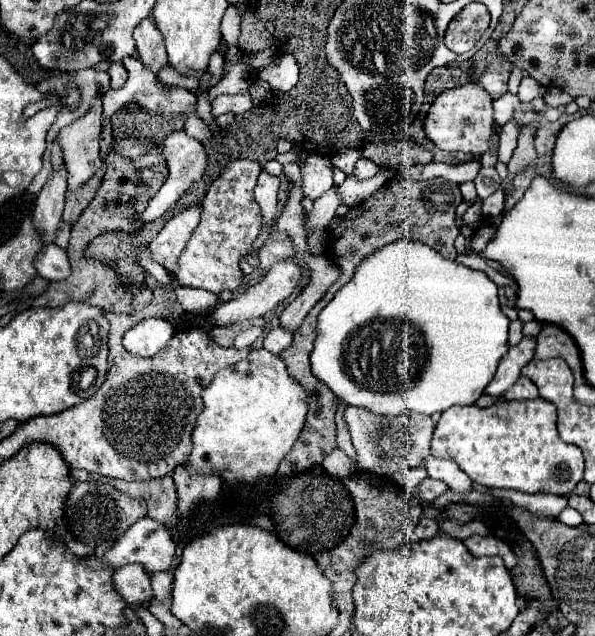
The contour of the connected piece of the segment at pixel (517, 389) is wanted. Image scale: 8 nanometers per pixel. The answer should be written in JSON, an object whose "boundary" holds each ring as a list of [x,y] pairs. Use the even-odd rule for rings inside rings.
{"boundary":[[[520,377],[506,393],[504,399],[536,399],[538,397],[538,387],[528,379]]]}

